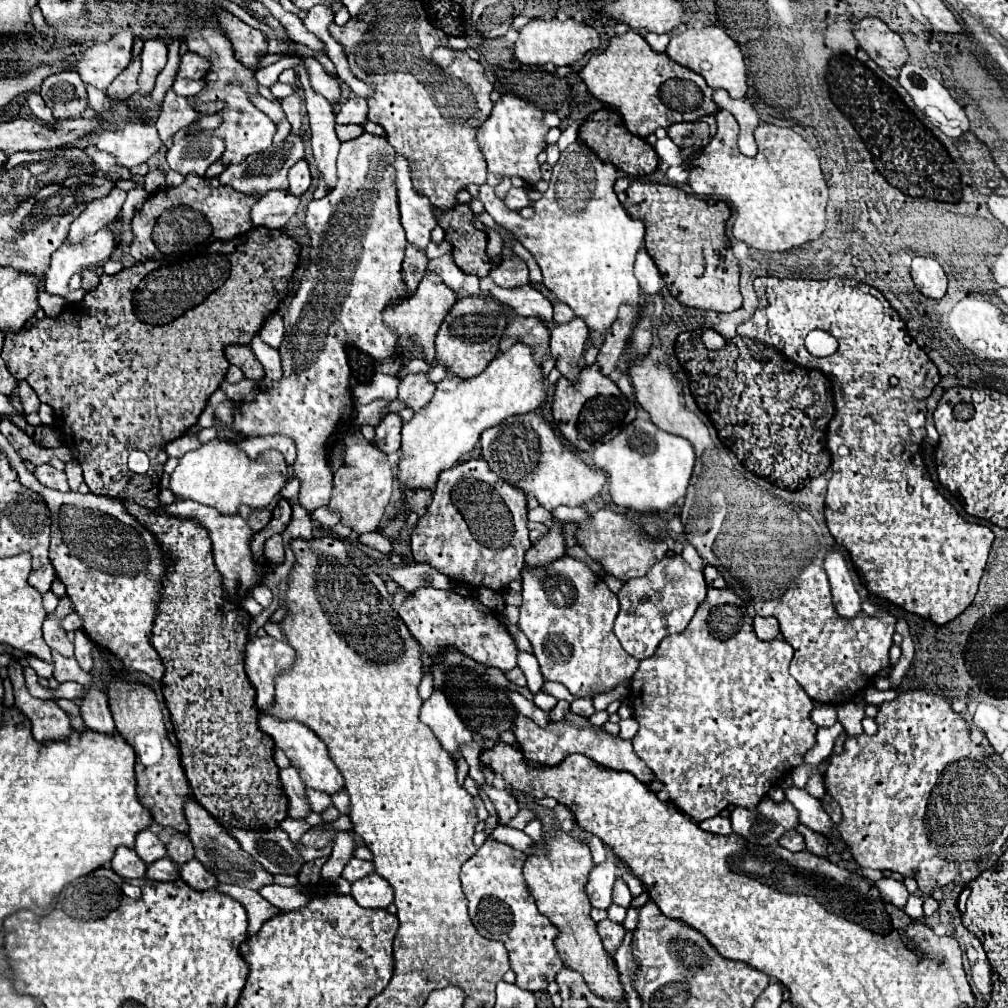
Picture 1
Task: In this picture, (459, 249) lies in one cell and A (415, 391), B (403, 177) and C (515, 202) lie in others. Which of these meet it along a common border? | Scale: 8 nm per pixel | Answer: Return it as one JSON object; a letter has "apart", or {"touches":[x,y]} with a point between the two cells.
{"A":"apart","B":{"touches":[436,215]},"C":"apart"}

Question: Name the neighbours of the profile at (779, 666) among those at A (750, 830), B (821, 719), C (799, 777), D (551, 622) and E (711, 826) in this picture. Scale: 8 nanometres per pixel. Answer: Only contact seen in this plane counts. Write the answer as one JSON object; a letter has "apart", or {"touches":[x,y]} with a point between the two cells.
{"A":{"touches":[754,806]},"B":{"touches":[811,719]},"C":{"touches":[796,767]},"D":{"touches":[635,671]},"E":{"touches":[708,818]}}

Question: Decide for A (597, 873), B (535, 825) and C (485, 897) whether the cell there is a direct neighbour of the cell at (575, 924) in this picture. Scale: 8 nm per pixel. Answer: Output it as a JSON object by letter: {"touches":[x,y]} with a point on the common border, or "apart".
{"A":{"touches":[586,890]},"B":{"touches":[542,829]},"C":{"touches":[542,913]}}

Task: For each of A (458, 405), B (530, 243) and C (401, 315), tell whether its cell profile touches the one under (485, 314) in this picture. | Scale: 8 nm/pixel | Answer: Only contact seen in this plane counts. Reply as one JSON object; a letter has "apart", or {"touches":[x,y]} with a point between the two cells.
{"A":{"touches":[475,375]},"B":"apart","C":{"touches":[440,326]}}

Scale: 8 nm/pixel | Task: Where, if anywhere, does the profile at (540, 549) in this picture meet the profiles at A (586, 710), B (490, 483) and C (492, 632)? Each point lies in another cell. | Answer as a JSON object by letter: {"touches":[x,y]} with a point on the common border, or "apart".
{"A":"apart","B":{"touches":[525,553]},"C":"apart"}

